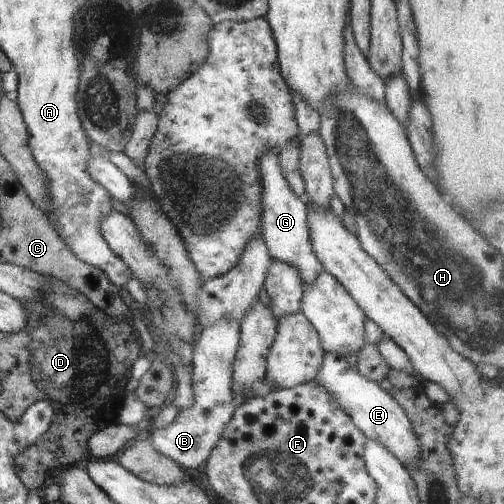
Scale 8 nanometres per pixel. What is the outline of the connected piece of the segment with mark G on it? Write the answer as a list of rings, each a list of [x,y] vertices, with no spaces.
[[[270,149],[266,154],[260,156],[260,180],[262,182],[262,230],[261,235],[268,247],[270,256],[274,260],[286,262],[298,270],[302,278],[303,290],[308,290],[312,283],[322,272],[324,266],[316,258],[312,250],[312,238],[310,238],[310,228],[308,225],[308,213],[310,208],[306,202],[300,200],[292,190],[282,174],[280,164],[278,164],[278,155]]]

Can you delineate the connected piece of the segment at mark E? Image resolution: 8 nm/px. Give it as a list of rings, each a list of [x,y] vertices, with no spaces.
[[[325,352],[324,362],[320,367],[320,374],[316,376],[316,382],[336,398],[340,408],[352,418],[352,422],[365,434],[370,440],[380,442],[392,456],[405,466],[418,464],[420,458],[420,442],[406,412],[400,408],[400,405],[380,387],[377,382],[370,382],[367,378],[362,378],[358,369],[350,368],[347,358]]]

